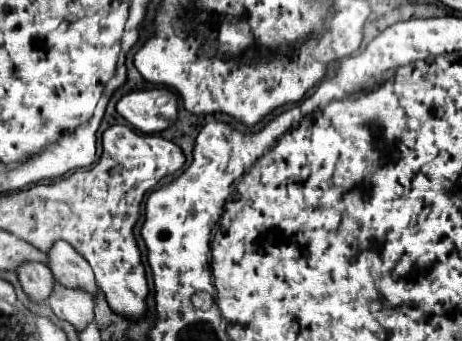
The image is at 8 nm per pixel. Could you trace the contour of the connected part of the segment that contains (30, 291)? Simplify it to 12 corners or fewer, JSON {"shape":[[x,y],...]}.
{"shape":[[23,263],[19,283],[33,303],[45,303],[55,285],[43,263]]}

